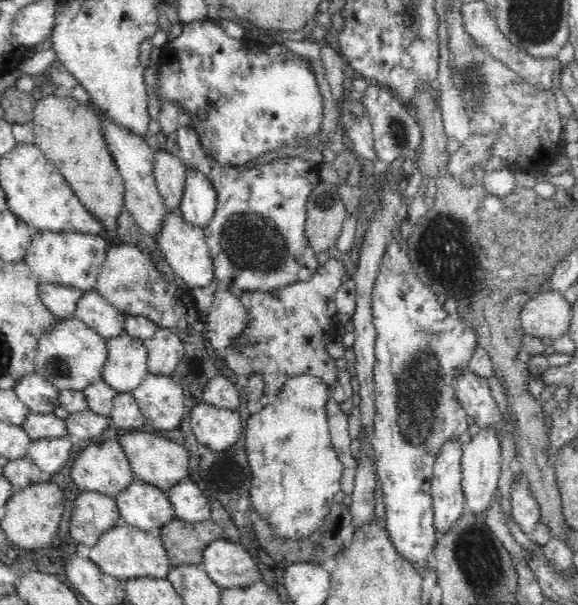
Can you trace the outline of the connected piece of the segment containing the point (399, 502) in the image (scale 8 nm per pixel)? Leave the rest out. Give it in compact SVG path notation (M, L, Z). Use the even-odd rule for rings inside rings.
M401 224L395 226L393 232L394 237L390 241L390 245L386 247L382 261L378 269L378 277L374 281L373 297L371 298L372 316L374 316L374 327L376 328L376 341L375 341L375 365L373 367L374 381L375 381L375 404L376 415L374 415L374 435L372 441L373 456L375 459L375 465L377 469L377 475L382 482L383 501L385 505L386 529L389 533L391 543L397 549L398 555L401 555L406 561L409 561L415 570L424 575L424 571L428 571L428 564L431 563L433 549L437 543L436 526L433 520L433 502L431 501L431 481L433 478L433 465L435 464L437 455L440 448L444 446L449 440L458 438L462 433L468 431L468 414L459 404L456 399L453 383L454 376L457 375L463 367L468 368L470 358L474 353L475 347L478 346L476 332L472 329L471 325L468 325L465 321L461 320L459 313L448 314L443 305L440 305L437 301L437 295L434 291L430 290L428 286L418 279L414 268L410 263L408 251L408 242L401 238Z

